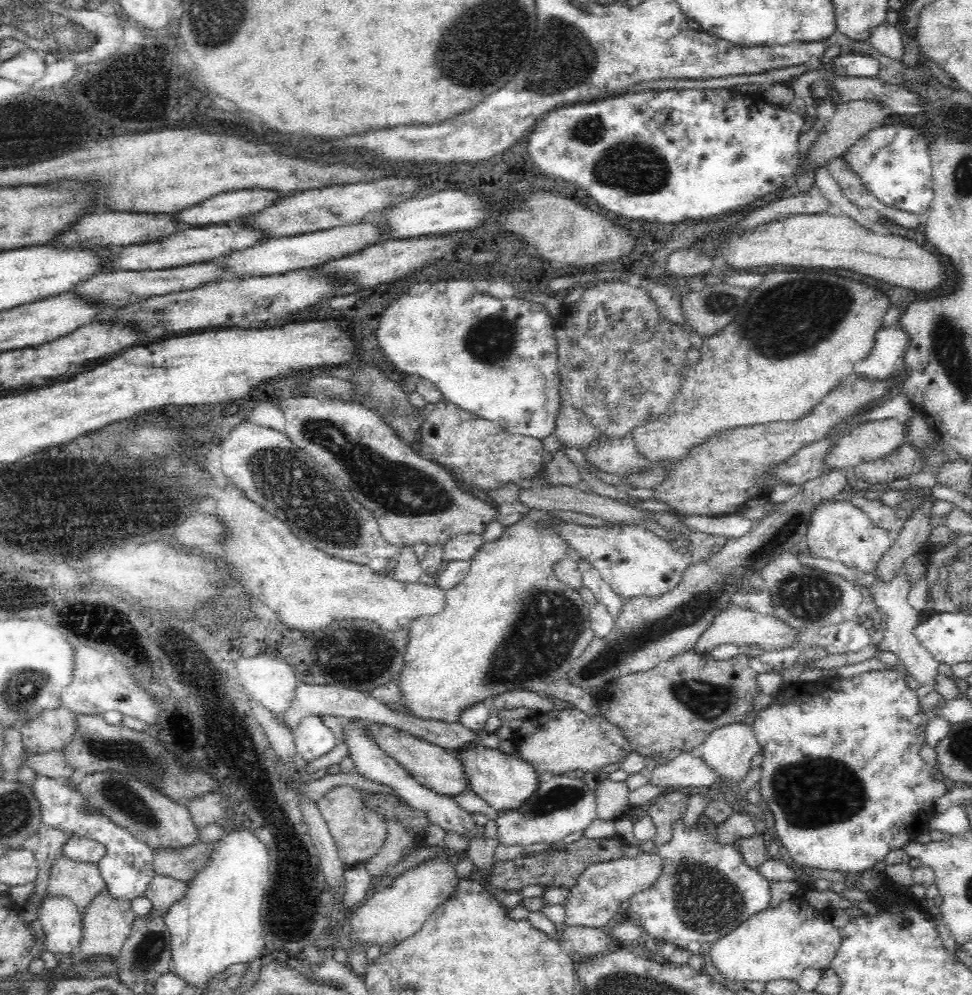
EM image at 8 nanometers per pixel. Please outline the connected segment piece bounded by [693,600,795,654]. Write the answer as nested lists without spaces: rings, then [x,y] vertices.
[[[738,601],[729,602],[723,609],[713,616],[708,628],[700,634],[693,647],[698,654],[708,654],[715,646],[732,643],[735,645],[758,644],[762,650],[779,649],[789,645],[795,637],[795,629],[788,626],[782,620],[771,615],[759,613],[742,607]]]

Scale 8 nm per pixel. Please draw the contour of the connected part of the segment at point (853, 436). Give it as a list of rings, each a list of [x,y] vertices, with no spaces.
[[[888,418],[888,420],[863,422],[850,432],[843,433],[837,448],[827,457],[827,466],[830,470],[850,470],[856,465],[878,460],[878,458],[891,454],[894,450],[904,449],[908,445],[909,434],[906,423]]]

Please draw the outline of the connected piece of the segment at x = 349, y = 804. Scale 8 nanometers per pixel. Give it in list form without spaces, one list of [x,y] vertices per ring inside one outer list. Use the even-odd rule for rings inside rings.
[[[340,785],[331,788],[317,802],[317,807],[328,825],[329,835],[336,845],[338,856],[345,869],[354,868],[358,864],[365,865],[384,848],[384,842],[388,836],[386,817],[368,806],[370,796],[372,793],[366,790]]]

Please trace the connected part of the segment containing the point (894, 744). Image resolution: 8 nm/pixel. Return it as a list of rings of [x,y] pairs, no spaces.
[[[887,667],[882,670],[879,668],[867,670],[866,672],[861,672],[860,674],[855,674],[852,678],[848,678],[848,680],[844,680],[844,688],[832,688],[828,682],[824,682],[824,684],[820,684],[820,686],[810,686],[810,683],[802,682],[802,688],[787,688],[782,691],[770,704],[767,704],[765,707],[761,709],[757,709],[756,717],[754,722],[750,725],[752,726],[752,733],[754,733],[754,737],[756,737],[757,743],[759,744],[759,749],[762,750],[762,756],[764,756],[764,760],[761,764],[762,770],[760,770],[760,792],[762,793],[761,798],[766,802],[767,807],[770,812],[773,814],[774,818],[774,828],[779,837],[779,844],[781,846],[785,846],[791,856],[793,861],[796,861],[798,864],[808,865],[808,867],[814,868],[822,868],[822,870],[835,870],[842,871],[844,873],[849,874],[862,874],[862,872],[871,871],[874,868],[875,864],[884,860],[884,857],[894,849],[902,849],[906,843],[910,843],[914,837],[917,837],[920,832],[928,829],[929,818],[934,814],[933,804],[936,798],[942,796],[943,792],[946,792],[948,787],[947,781],[940,781],[934,778],[935,767],[928,764],[920,755],[919,748],[922,743],[925,742],[925,726],[929,721],[928,715],[926,715],[918,703],[919,696],[916,695],[916,691],[911,690],[904,678],[900,673],[894,672]]]

